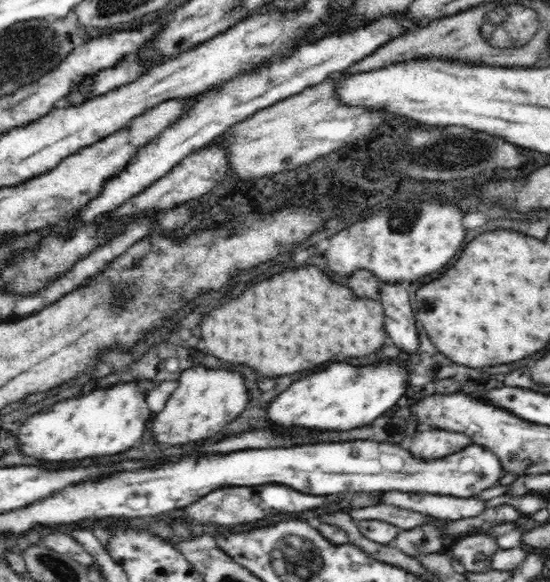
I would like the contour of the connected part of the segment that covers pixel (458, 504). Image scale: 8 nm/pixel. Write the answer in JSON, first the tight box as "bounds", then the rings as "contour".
{"bounds":[380,491,486,521],"contour":[[[386,491],[380,492],[380,500],[390,506],[406,508],[420,512],[433,520],[446,521],[461,520],[480,516],[486,510],[486,501],[478,497],[455,497],[450,495],[436,495],[430,493]]]}

